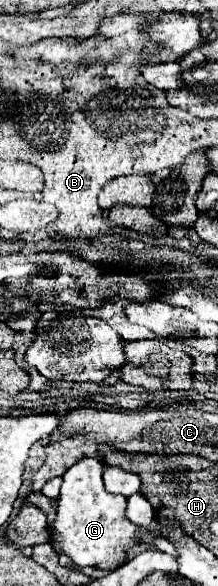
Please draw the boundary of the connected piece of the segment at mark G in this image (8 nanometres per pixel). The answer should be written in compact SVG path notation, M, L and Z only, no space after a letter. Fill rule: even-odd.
M83 457L63 473L57 517L53 531L59 535L59 547L67 553L77 567L99 567L113 569L131 561L139 551L155 547L153 543L141 541L135 525L127 519L127 499L123 495L111 495L103 487L103 463L93 457Z

